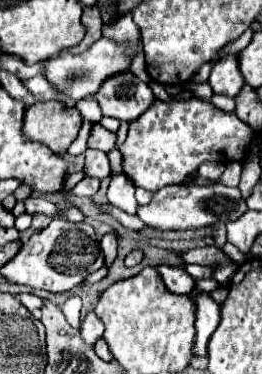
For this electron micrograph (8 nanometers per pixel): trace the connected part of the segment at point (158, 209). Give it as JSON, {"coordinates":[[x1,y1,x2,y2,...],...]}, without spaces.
{"coordinates":[[170,185,152,195,148,205,138,205,136,215,144,221,144,225,160,231,188,231,210,227,218,221,234,221,246,211,246,203,240,197,240,189,226,185]]}

